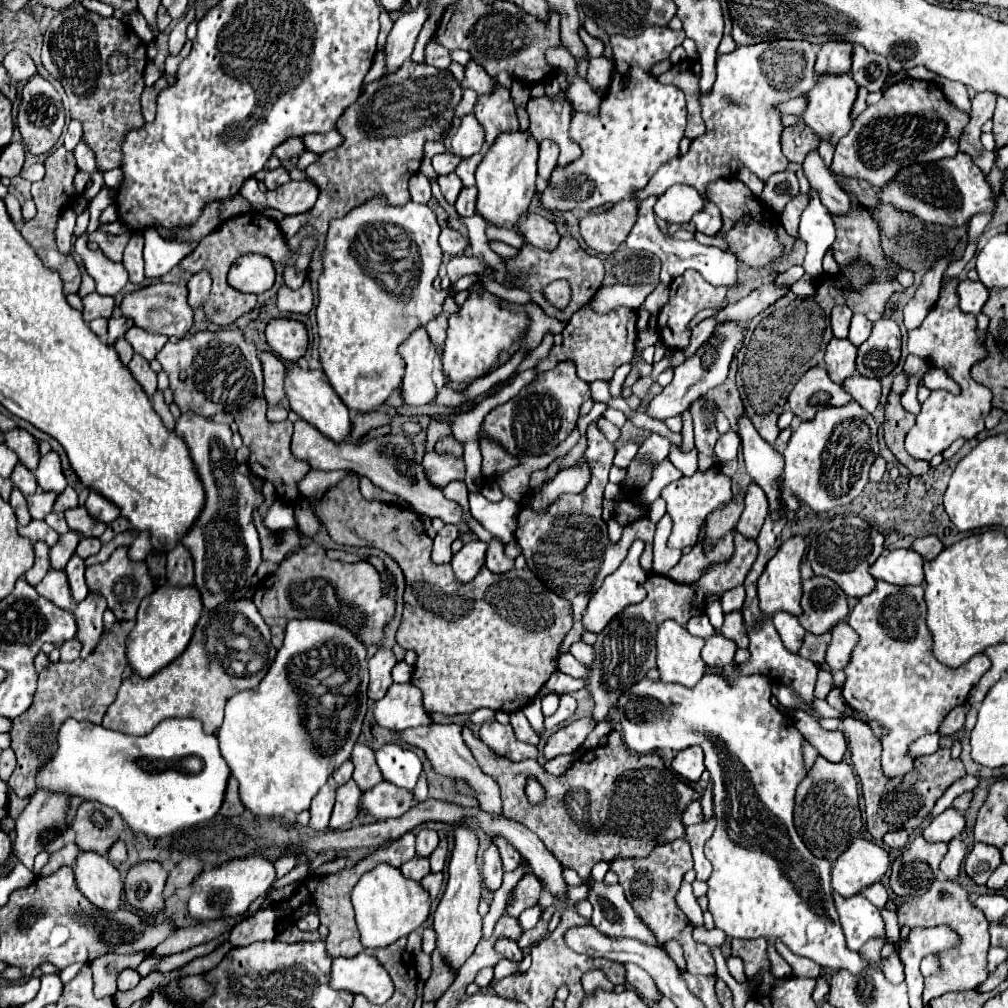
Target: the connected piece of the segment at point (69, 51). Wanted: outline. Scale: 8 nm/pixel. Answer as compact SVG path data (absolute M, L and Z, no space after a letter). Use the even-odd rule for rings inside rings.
M74 2L70 8L58 12L46 34L42 44L42 64L48 68L48 72L56 72L56 78L64 86L68 100L70 100L70 116L80 120L84 126L84 140L96 154L98 168L117 168L122 162L122 142L130 130L142 128L146 122L140 112L140 94L144 90L144 68L146 68L146 44L132 32L130 26L126 26L122 20L110 16L104 18L96 12L86 10L82 4ZM112 52L124 52L128 56L128 68L120 74L110 74L108 70L108 56Z

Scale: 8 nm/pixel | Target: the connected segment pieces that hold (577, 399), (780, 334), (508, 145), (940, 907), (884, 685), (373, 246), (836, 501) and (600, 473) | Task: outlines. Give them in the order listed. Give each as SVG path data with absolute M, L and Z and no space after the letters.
M560 362L556 368L540 374L518 396L494 408L482 422L482 432L502 444L510 454L546 454L574 430L582 402L590 398L590 386L576 376L572 362Z
M820 280L814 298L798 302L798 296L788 292L784 298L768 306L750 322L738 356L740 362L738 362L736 384L748 418L752 420L754 428L766 442L774 444L774 440L778 438L780 430L776 426L776 420L784 412L786 398L792 392L796 378L800 378L812 366L820 366L824 362L824 348L826 342L832 338L832 334L828 332L830 310L838 304L846 304L852 312L862 312L868 316L868 320L876 322L882 318L888 298L894 292L901 293L904 290L905 288L897 280L870 284L862 288L862 292L856 290L846 292L840 288L832 288L832 284L828 284L826 280Z
M526 130L502 132L484 154L476 168L478 204L476 210L490 224L516 226L520 214L526 214L530 200L536 194L536 162L538 162L538 140Z
M934 880L926 894L916 898L906 898L898 910L898 924L912 928L930 928L946 924L950 930L958 934L958 946L948 948L944 952L936 952L940 958L940 970L938 974L932 974L924 982L922 998L924 1004L930 1000L956 990L972 990L980 982L986 980L986 952L988 952L988 920L984 914L970 902L968 892L954 880Z
M876 582L876 588L858 600L858 604L850 610L846 620L848 626L858 634L858 644L852 650L848 666L844 668L846 682L842 688L842 696L850 708L862 710L870 720L876 720L884 728L888 728L886 738L882 738L882 748L884 748L882 770L886 772L886 776L908 774L912 770L914 758L906 756L908 746L924 734L934 734L942 724L942 720L946 718L946 714L954 706L966 702L970 690L992 666L992 662L984 654L976 654L972 662L962 664L960 668L948 668L940 664L930 652L932 640L928 636L924 616L926 616L924 586L892 586L892 584Z
M372 200L366 206L354 208L346 218L334 219L330 222L330 227L326 235L326 250L324 250L324 272L318 278L318 308L316 308L316 322L318 322L318 334L320 334L320 344L318 344L318 352L320 352L320 364L324 374L328 376L328 382L332 384L332 388L336 390L336 394L340 396L340 400L354 410L360 412L370 412L376 410L378 406L382 406L388 396L400 386L400 380L404 376L404 360L398 354L398 346L416 330L426 326L430 320L434 320L436 316L440 316L442 312L442 302L446 298L446 294L432 290L432 280L438 276L438 268L440 268L440 260L442 260L442 252L438 246L438 234L440 234L440 226L436 222L434 212L428 206L422 204L414 204L408 202L400 208L388 208L378 200Z
M856 402L838 408L822 408L812 420L802 422L796 430L792 430L792 438L782 454L782 484L818 514L850 504L864 490L872 460L878 456L876 432L878 426L874 418Z
M596 420L588 424L586 430L588 448L582 454L582 458L576 462L586 464L590 468L590 482L586 488L578 494L562 494L558 496L546 512L534 512L528 504L520 506L520 512L516 516L516 532L514 538L518 546L522 548L522 554L526 558L528 568L558 596L564 596L572 602L573 628L566 636L562 644L562 652L568 652L573 643L582 640L582 614L588 606L588 600L592 594L600 588L604 578L612 574L622 560L626 558L626 552L634 540L638 540L638 532L646 532L646 552L652 566L652 540L656 532L656 524L650 520L638 520L632 524L632 528L624 528L624 534L618 544L610 544L606 522L602 520L602 498L604 498L604 486L608 484L608 472L612 468L612 458L616 452L616 446L604 438L600 428L596 426Z

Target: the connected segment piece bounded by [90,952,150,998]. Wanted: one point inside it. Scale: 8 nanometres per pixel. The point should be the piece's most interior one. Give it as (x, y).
(105, 969)

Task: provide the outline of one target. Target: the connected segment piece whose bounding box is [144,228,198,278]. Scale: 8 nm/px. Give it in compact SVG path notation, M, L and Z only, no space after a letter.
M154 228L146 230L144 244L144 270L148 278L158 278L168 274L174 266L180 264L182 258L190 256L198 242L180 242L180 240L164 240Z

